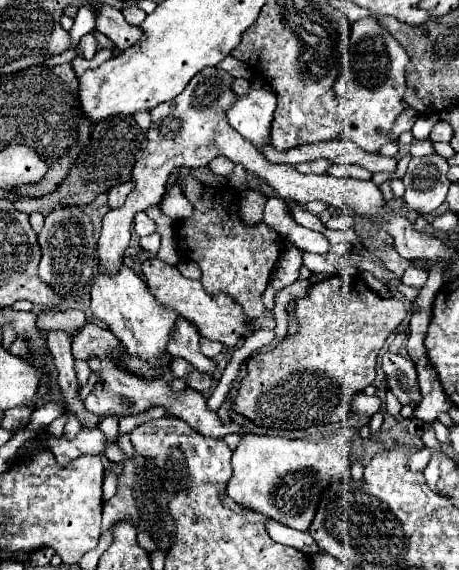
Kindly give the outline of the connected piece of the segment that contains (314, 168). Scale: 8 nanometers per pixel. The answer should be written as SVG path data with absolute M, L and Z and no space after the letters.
M320 158L320 160L312 160L312 162L302 162L302 164L296 164L294 168L298 172L310 172L310 174L326 174L326 168L330 166L328 160Z

